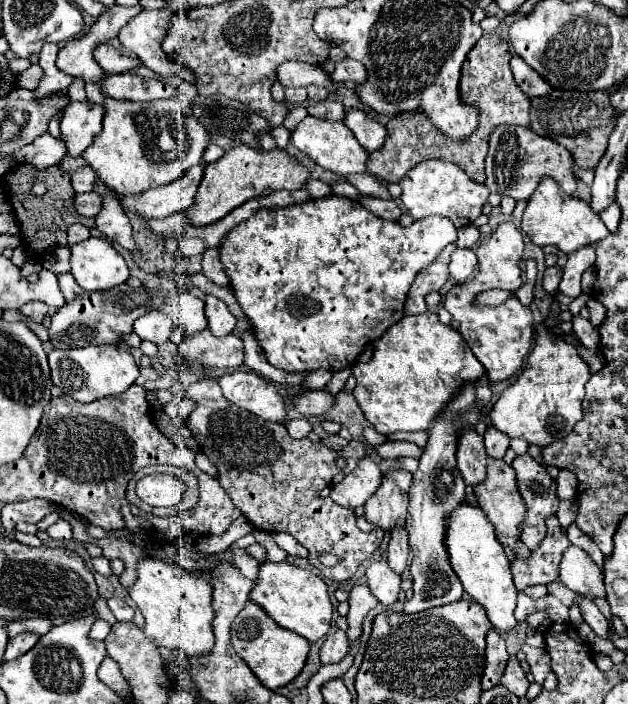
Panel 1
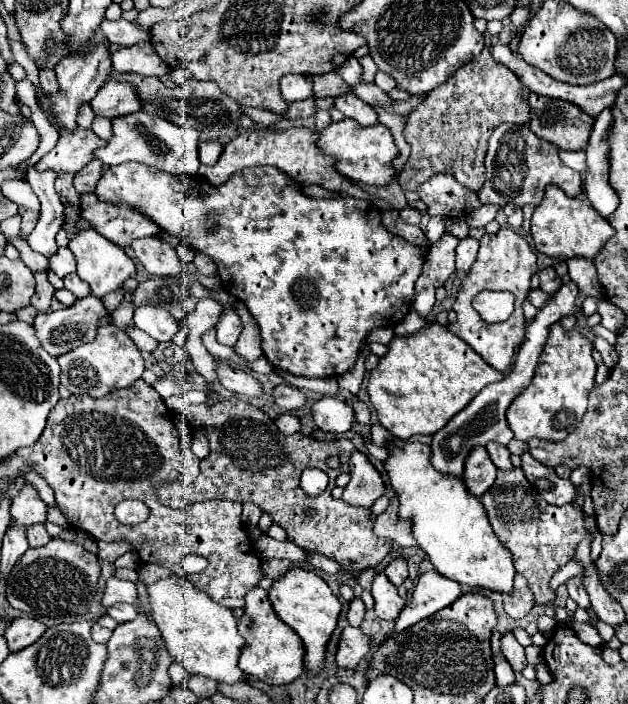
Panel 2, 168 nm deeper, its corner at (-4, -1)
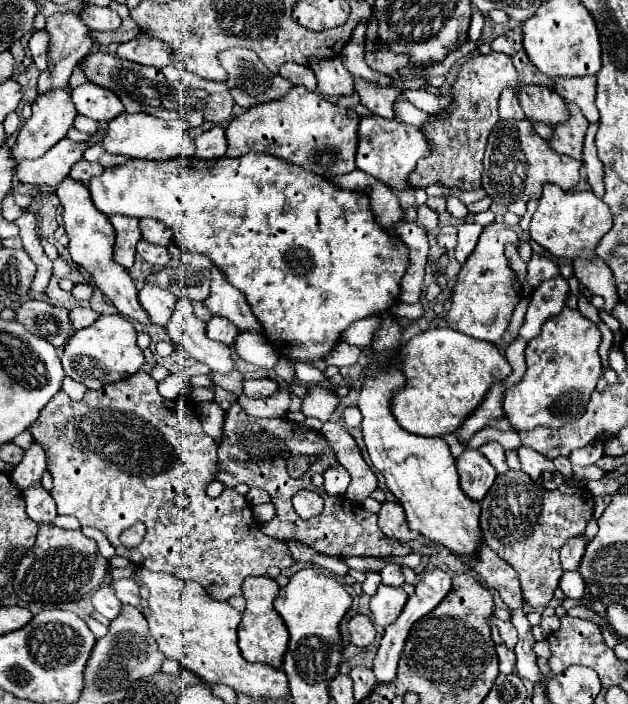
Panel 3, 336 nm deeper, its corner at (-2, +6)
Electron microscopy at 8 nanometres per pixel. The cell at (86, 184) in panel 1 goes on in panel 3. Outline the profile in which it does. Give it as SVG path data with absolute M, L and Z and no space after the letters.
M79 160L73 168L71 168L71 178L77 180L77 182L89 182L93 176L101 174L103 172L103 166L101 164L95 164L95 162L87 162L87 160Z

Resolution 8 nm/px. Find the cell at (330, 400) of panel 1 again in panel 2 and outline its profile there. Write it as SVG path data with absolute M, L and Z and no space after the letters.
M281 383L273 389L273 401L285 411L295 411L305 405L305 395L297 387Z

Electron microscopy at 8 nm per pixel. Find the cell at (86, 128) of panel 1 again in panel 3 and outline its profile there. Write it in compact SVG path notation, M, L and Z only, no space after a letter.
M63 138L41 158L19 162L17 176L23 184L39 184L43 188L41 196L47 196L55 192L55 186L69 176L71 166L83 158L83 152L87 148L87 142L73 142L69 138Z

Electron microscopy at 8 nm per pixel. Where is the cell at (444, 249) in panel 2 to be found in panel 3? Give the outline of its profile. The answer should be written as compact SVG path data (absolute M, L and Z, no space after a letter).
M443 226L437 234L437 244L439 248L443 250L453 250L455 248L455 242L457 242L457 228L455 226Z

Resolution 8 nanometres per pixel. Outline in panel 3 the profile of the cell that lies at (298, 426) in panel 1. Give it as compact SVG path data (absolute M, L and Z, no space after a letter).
M279 390L277 394L263 398L263 400L253 400L243 394L239 394L239 404L251 414L259 418L281 418L289 412L289 394L285 390Z

